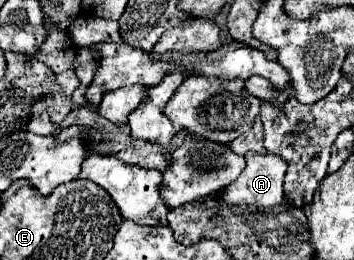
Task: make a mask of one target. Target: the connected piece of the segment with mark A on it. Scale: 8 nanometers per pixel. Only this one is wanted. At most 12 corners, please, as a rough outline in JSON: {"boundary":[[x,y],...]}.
{"boundary":[[246,154],[228,206],[282,204],[286,160]]}

